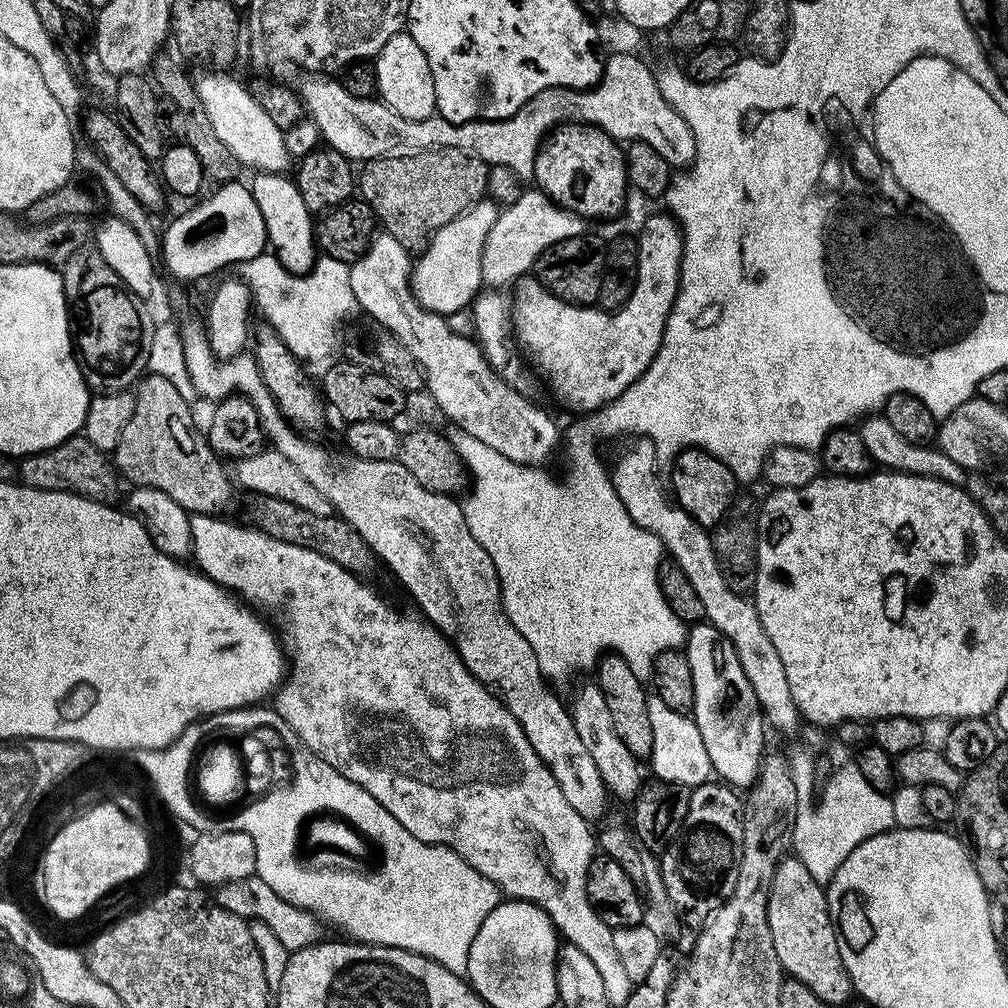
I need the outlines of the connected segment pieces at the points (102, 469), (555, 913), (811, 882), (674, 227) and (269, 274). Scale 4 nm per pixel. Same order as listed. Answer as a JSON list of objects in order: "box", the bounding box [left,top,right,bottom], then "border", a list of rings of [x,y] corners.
[{"box":[18,434,122,506],"border":[[[83,434],[71,436],[58,446],[49,448],[47,452],[36,452],[32,456],[23,457],[18,464],[18,480],[27,488],[69,492],[91,500],[99,500],[109,506],[117,503],[120,484],[122,485],[113,461],[105,452],[98,450],[98,446],[90,443],[88,437]]]},{"box":[189,515,634,1006],"border":[[[189,515],[190,538],[192,539],[190,556],[191,559],[196,559],[195,567],[205,576],[211,578],[216,584],[222,585],[223,588],[231,590],[249,605],[261,604],[264,608],[273,608],[274,611],[281,612],[280,624],[284,627],[282,647],[290,661],[290,671],[274,693],[274,707],[282,718],[282,722],[286,722],[286,726],[294,730],[294,734],[300,739],[303,747],[308,748],[318,758],[322,758],[322,762],[334,766],[350,782],[362,786],[362,790],[378,798],[378,802],[382,802],[382,806],[386,806],[386,810],[390,810],[390,814],[394,814],[394,818],[398,818],[398,822],[406,826],[406,830],[410,830],[414,838],[427,844],[440,844],[444,848],[454,850],[467,864],[474,866],[478,874],[490,878],[490,882],[497,884],[505,897],[528,900],[532,904],[537,904],[542,910],[546,910],[557,933],[567,943],[578,946],[578,950],[582,950],[582,954],[586,954],[586,958],[594,962],[594,967],[598,969],[598,975],[602,978],[602,986],[606,986],[606,998],[609,1005],[623,1006],[626,998],[630,998],[634,982],[622,967],[622,962],[618,959],[618,950],[614,950],[613,928],[606,926],[606,922],[598,918],[586,894],[588,867],[598,848],[594,832],[588,829],[591,828],[589,821],[584,820],[582,814],[578,814],[578,810],[574,810],[574,806],[566,802],[566,798],[562,798],[562,786],[558,786],[554,774],[550,774],[542,758],[538,758],[534,746],[530,746],[514,714],[510,714],[510,710],[496,697],[495,692],[491,692],[485,684],[474,678],[474,674],[470,674],[470,670],[453,648],[452,641],[439,628],[429,624],[423,615],[407,616],[404,612],[395,612],[368,585],[368,582],[353,572],[347,572],[338,562],[314,550],[270,538],[255,526],[243,528],[240,524],[231,524],[230,521],[224,519],[228,518],[223,515]]]},{"box":[768,854,854,1006],"border":[[[795,854],[785,856],[776,868],[768,891],[768,921],[778,962],[791,979],[814,990],[830,1006],[844,1004],[854,996],[852,980],[838,950],[836,926],[828,913],[825,885],[816,881]]]},{"box":[512,214,684,414],"border":[[[670,214],[664,216],[652,216],[645,222],[645,232],[638,236],[640,253],[638,254],[638,274],[636,275],[636,285],[632,291],[632,296],[626,301],[624,307],[619,310],[601,310],[596,306],[581,306],[578,304],[568,304],[565,300],[559,300],[554,294],[550,294],[550,290],[546,290],[539,282],[532,278],[524,278],[515,285],[516,296],[512,300],[512,326],[514,329],[514,340],[517,345],[524,347],[524,352],[530,359],[536,363],[536,368],[542,375],[548,379],[548,384],[552,387],[552,392],[565,404],[568,408],[573,408],[576,412],[588,412],[587,414],[595,414],[601,408],[605,408],[611,400],[617,400],[627,388],[633,384],[639,376],[647,370],[650,362],[654,358],[654,354],[658,354],[658,346],[664,337],[666,330],[666,322],[669,314],[672,313],[672,307],[676,301],[678,294],[678,286],[680,285],[680,263],[682,262],[682,254],[684,253],[684,238],[680,235],[680,225],[676,219]]]},{"box":[230,252,359,362],"border":[[[263,252],[259,255],[255,256],[252,259],[246,259],[245,262],[236,262],[230,266],[231,275],[243,284],[247,284],[249,290],[252,292],[253,303],[259,310],[262,312],[263,316],[261,316],[271,327],[275,330],[279,337],[282,338],[287,348],[291,353],[294,353],[296,358],[302,362],[309,362],[308,360],[314,362],[316,360],[322,360],[328,357],[334,350],[337,342],[338,342],[338,332],[340,330],[340,326],[343,324],[344,320],[350,319],[354,314],[357,315],[359,313],[359,304],[357,299],[354,298],[354,292],[351,289],[350,283],[350,270],[351,265],[347,261],[343,261],[340,259],[334,259],[333,256],[325,256],[321,255],[317,257],[314,261],[313,266],[309,269],[307,274],[292,274],[290,271],[286,270],[284,266],[277,259],[276,255],[272,252]]]}]

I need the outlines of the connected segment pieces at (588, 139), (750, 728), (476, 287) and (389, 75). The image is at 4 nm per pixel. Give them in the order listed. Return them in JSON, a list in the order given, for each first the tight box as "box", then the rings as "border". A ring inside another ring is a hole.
[{"box":[534,124,630,221],"border":[[[561,124],[541,143],[534,184],[558,207],[589,221],[618,215],[630,193],[621,145],[591,124]]]},{"box":[686,623,766,790],"border":[[[697,623],[688,628],[686,655],[694,674],[694,702],[691,715],[702,734],[706,754],[710,754],[712,771],[723,783],[737,789],[747,790],[758,778],[760,758],[766,751],[764,732],[766,721],[754,698],[754,686],[738,662],[734,646],[714,625]]]},{"box":[412,198,497,318],"border":[[[485,198],[479,200],[474,206],[470,206],[458,218],[446,222],[446,226],[442,226],[437,232],[432,233],[427,248],[415,257],[412,266],[412,292],[416,295],[422,307],[447,318],[471,305],[484,284],[482,278],[482,250],[486,246],[486,234],[490,230],[490,226],[494,226],[497,215],[497,205]]]},{"box":[374,30,437,120],"border":[[[407,30],[394,34],[386,46],[374,57],[376,90],[379,99],[389,104],[395,112],[407,120],[421,120],[437,115],[434,98],[434,78],[430,74],[430,62],[418,42]]]}]

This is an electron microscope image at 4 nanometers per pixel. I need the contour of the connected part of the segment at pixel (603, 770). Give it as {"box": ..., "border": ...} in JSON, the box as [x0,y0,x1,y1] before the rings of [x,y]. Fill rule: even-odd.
{"box":[570,682,642,802],"border":[[[589,682],[584,684],[576,692],[576,697],[570,700],[570,711],[574,730],[582,737],[582,742],[586,745],[586,750],[590,750],[590,758],[594,758],[594,763],[598,765],[598,774],[602,774],[602,782],[608,787],[609,793],[625,802],[635,800],[640,792],[642,777],[640,777],[641,761],[630,750],[626,750],[626,742],[618,738],[618,733],[614,730],[614,721],[610,715],[610,709],[606,706],[606,698],[602,694],[599,684]]]}

